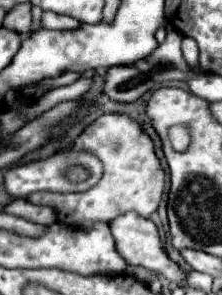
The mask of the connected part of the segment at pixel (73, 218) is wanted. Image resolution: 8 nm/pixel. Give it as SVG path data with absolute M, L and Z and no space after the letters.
M101 115L83 133L75 139L75 147L95 153L103 165L103 179L85 193L31 193L27 201L35 205L49 205L57 209L59 221L75 227L91 227L95 221L113 221L125 211L135 211L143 217L149 217L157 211L163 189L165 189L165 171L155 155L155 145L143 127L127 115Z

